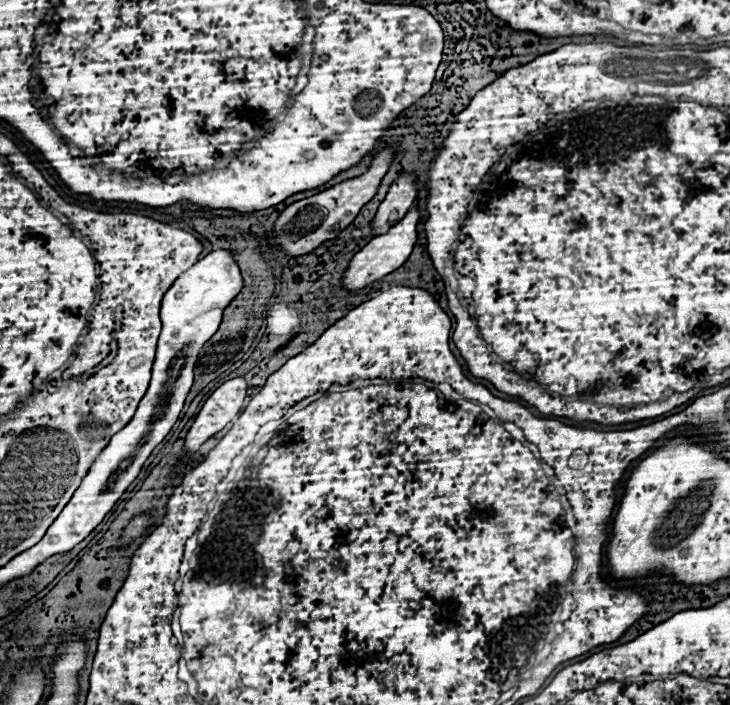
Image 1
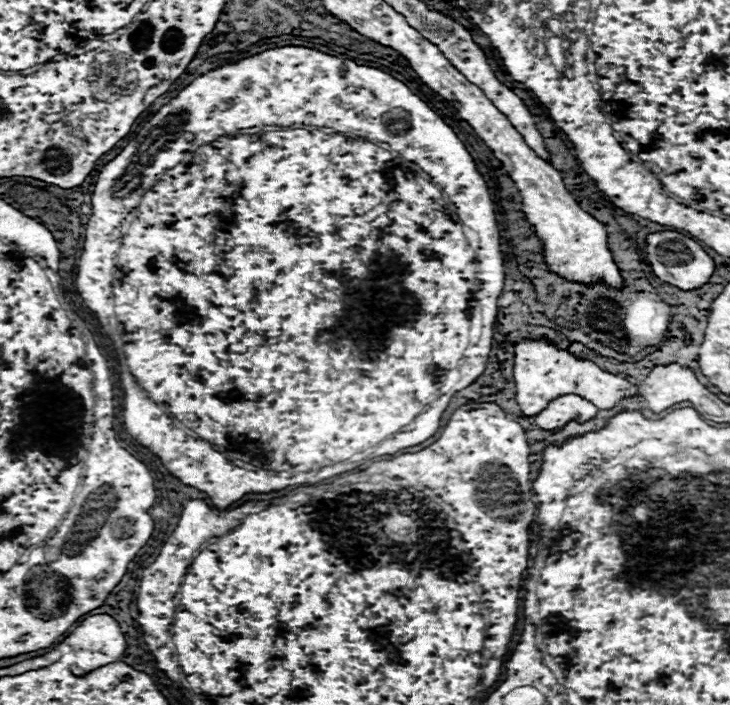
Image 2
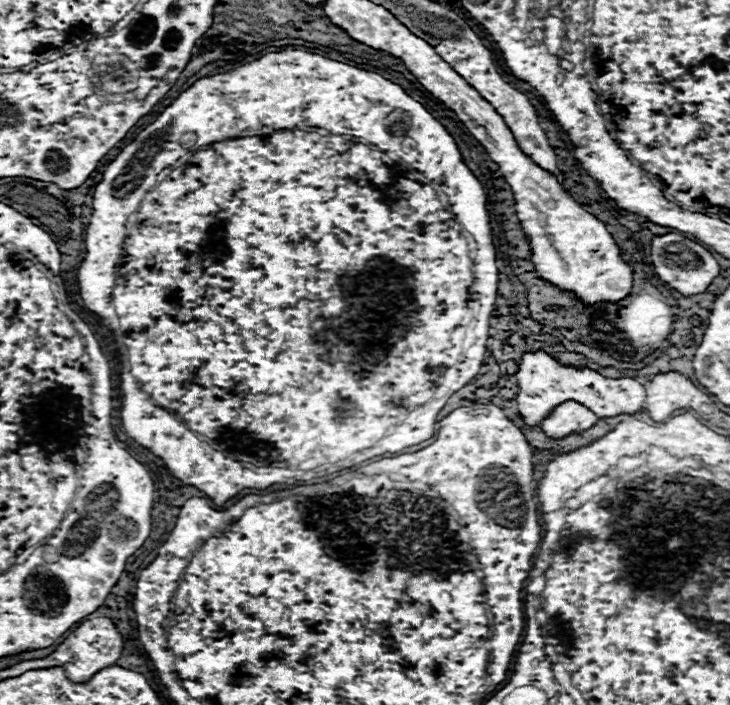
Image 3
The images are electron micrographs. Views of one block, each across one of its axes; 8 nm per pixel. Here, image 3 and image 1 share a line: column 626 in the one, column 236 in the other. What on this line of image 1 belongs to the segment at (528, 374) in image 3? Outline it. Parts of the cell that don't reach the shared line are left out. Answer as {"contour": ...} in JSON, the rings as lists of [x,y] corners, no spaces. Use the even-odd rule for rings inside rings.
{"contour":[[[234,378],[224,382],[220,388],[212,392],[212,396],[204,402],[202,410],[194,418],[192,428],[186,436],[186,450],[194,452],[204,444],[208,438],[212,438],[216,432],[220,432],[228,422],[232,422],[244,404],[248,384],[244,378]]]}

